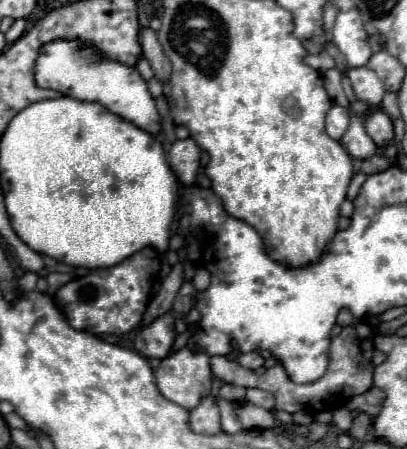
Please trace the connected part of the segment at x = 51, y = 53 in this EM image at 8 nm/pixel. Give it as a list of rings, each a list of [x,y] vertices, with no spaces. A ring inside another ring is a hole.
[[[56,40],[46,44],[40,50],[40,56],[36,60],[36,84],[40,88],[52,88],[60,90],[62,94],[68,94],[78,100],[86,102],[100,102],[110,112],[122,116],[124,120],[140,126],[148,134],[156,136],[162,126],[162,118],[158,116],[154,98],[148,92],[146,82],[138,74],[136,68],[128,68],[114,60],[100,60],[92,52],[92,48],[80,44],[78,40]]]

